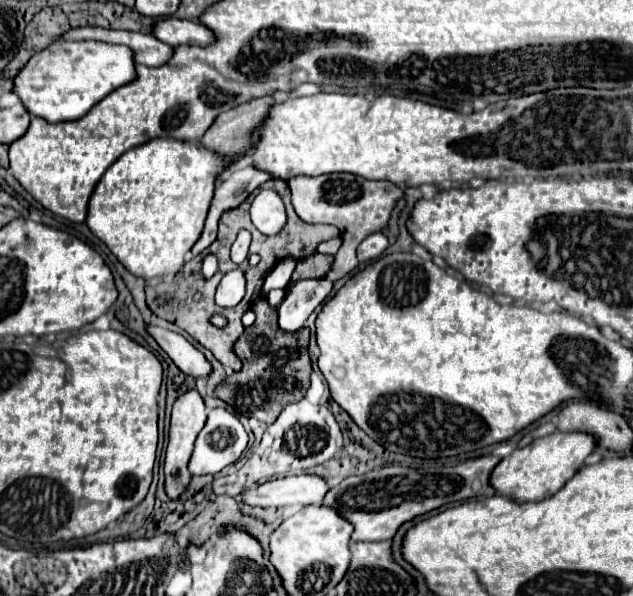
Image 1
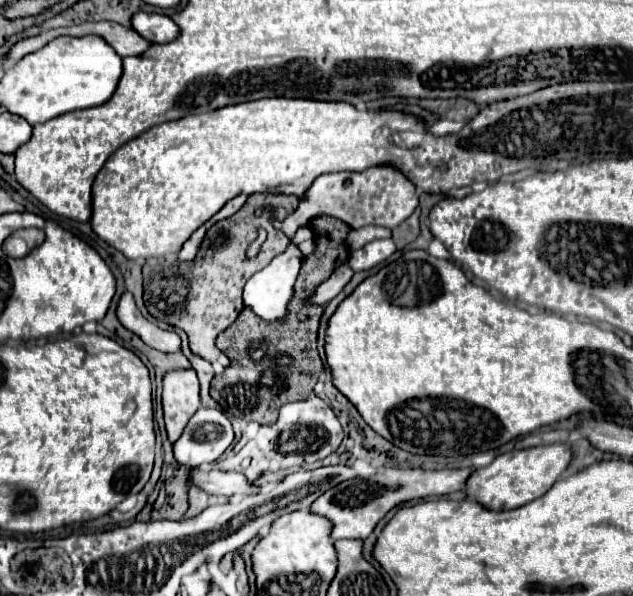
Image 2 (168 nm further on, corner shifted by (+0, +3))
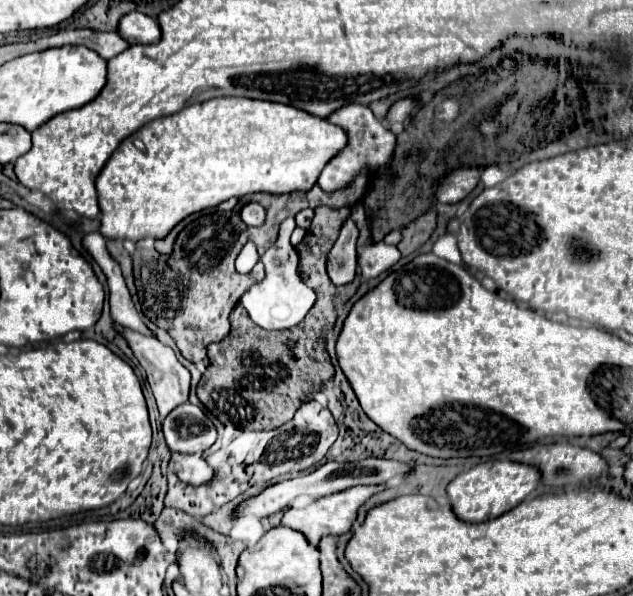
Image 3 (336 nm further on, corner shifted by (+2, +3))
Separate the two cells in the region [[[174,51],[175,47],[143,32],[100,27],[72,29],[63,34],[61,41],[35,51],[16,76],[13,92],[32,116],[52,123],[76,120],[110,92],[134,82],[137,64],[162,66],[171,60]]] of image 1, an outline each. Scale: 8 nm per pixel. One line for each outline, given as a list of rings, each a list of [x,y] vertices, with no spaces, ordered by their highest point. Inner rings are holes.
[[[81,27],[63,34],[64,40],[96,40],[110,44],[128,46],[134,51],[134,61],[148,67],[167,64],[174,54],[175,47],[155,38],[154,35],[125,29]]]
[[[96,40],[56,41],[35,54],[15,78],[14,93],[32,116],[48,122],[72,121],[86,115],[110,92],[137,78],[134,51]]]

